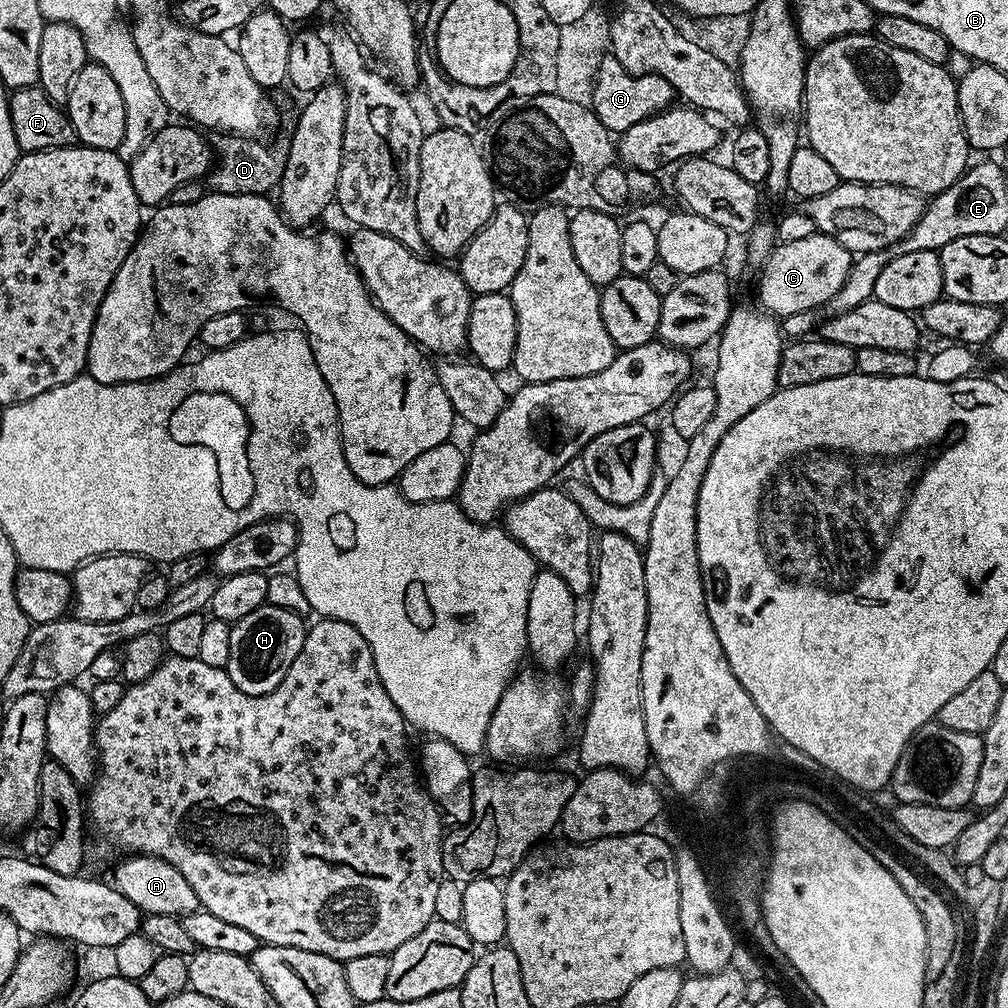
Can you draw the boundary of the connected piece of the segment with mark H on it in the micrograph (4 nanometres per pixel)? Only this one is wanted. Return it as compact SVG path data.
M265 602L258 606L258 610L246 614L246 618L236 621L230 630L230 662L226 669L230 682L234 682L242 694L270 694L280 685L282 678L286 678L294 658L298 658L305 631L305 617L282 610L282 606Z

